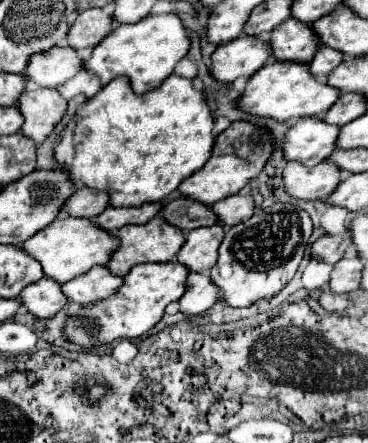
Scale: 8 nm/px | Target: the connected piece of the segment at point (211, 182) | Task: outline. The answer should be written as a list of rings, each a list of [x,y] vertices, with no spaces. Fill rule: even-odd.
[[[235,121],[231,123],[229,129],[225,129],[213,145],[213,155],[209,157],[209,163],[205,163],[205,167],[201,167],[201,171],[195,171],[189,179],[185,179],[185,183],[181,183],[179,193],[205,203],[205,205],[213,205],[229,195],[239,193],[253,177],[257,177],[269,155],[271,155],[271,147],[273,147],[273,137],[267,129],[261,129],[253,123],[247,121]]]

